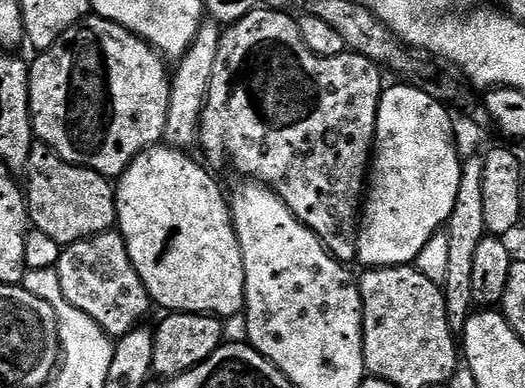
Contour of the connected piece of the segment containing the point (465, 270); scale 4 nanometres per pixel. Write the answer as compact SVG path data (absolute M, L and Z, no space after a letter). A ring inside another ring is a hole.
M482 156L465 157L461 166L459 193L456 195L455 207L449 216L445 228L445 236L448 239L447 279L443 286L445 294L445 306L447 307L447 319L451 331L455 335L464 334L465 324L471 310L474 308L473 288L471 287L472 272L474 270L475 252L478 245L486 236L485 222L483 218L483 161Z

